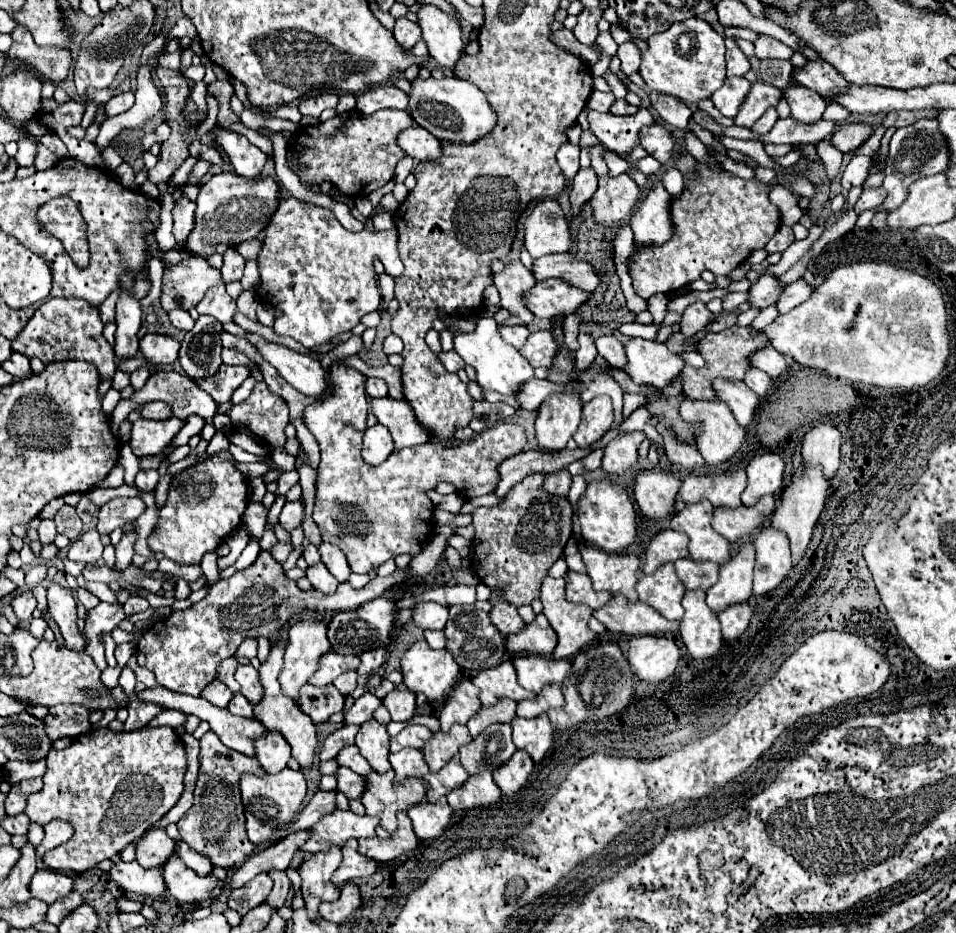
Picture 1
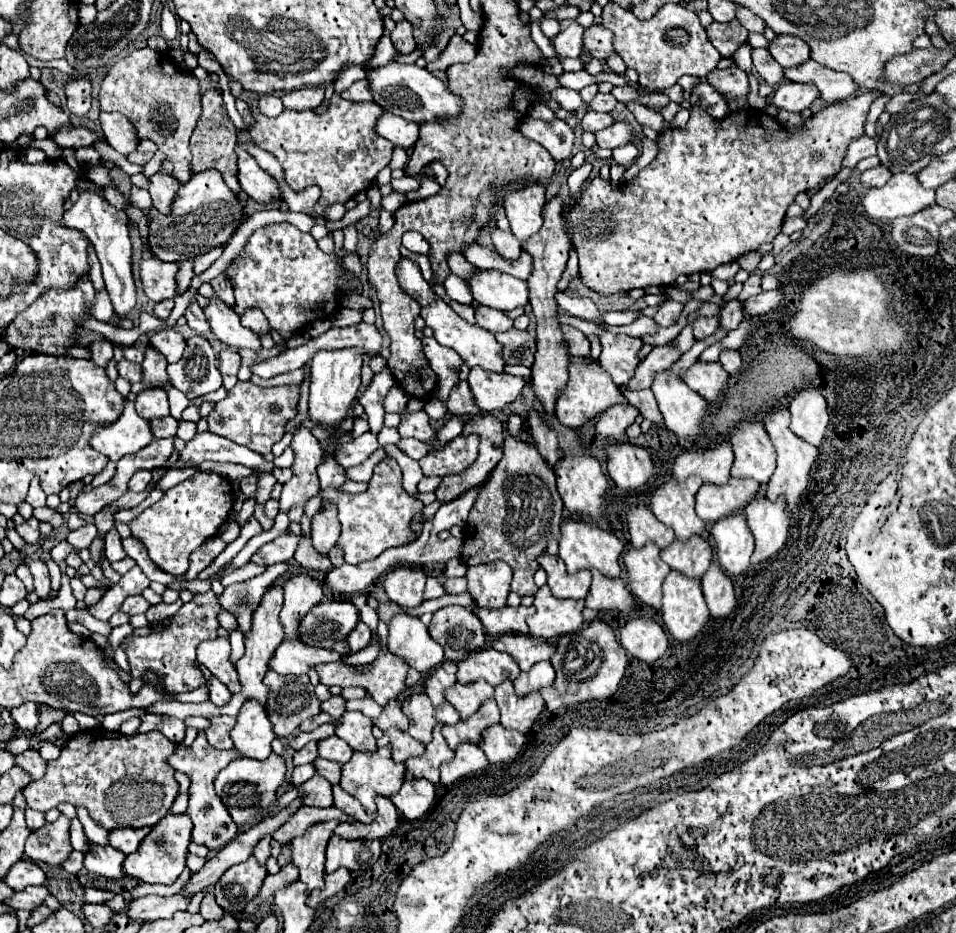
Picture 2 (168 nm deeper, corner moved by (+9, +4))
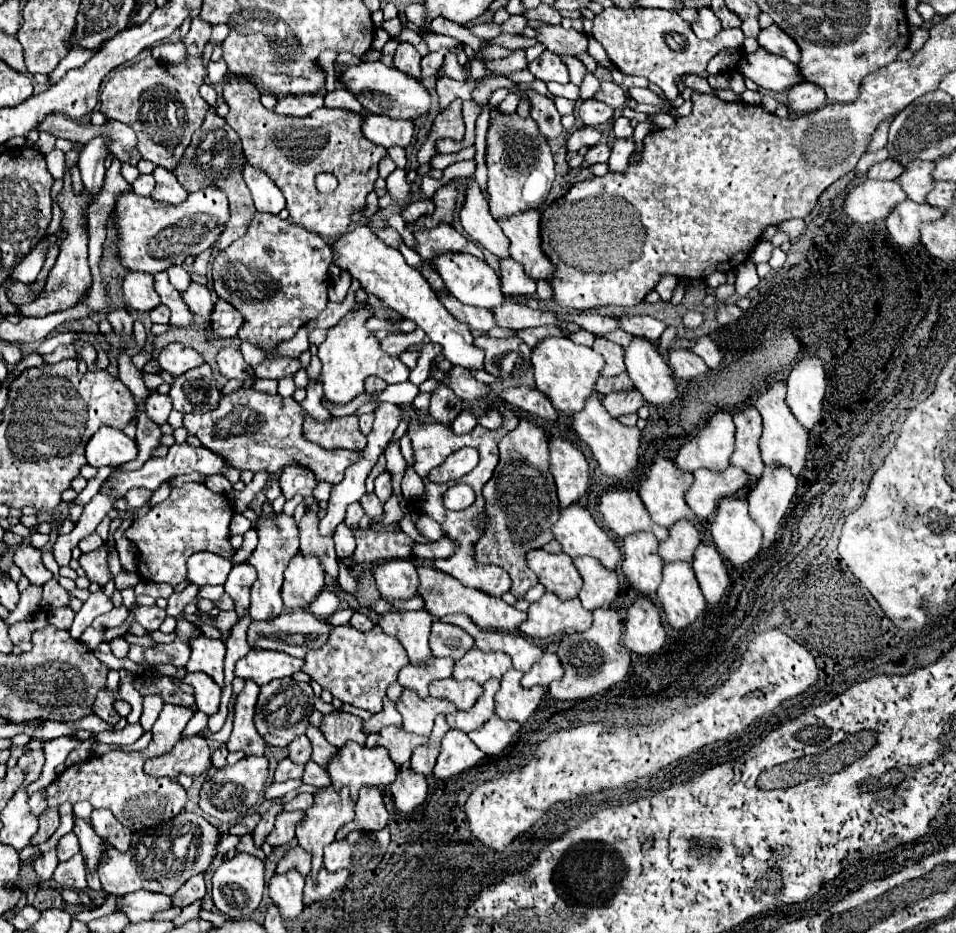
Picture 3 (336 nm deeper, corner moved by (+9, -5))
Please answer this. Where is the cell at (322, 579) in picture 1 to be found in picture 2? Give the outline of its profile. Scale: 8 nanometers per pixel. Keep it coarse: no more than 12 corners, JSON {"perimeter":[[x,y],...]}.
{"perimeter":[[300,538],[294,560],[306,570],[334,568],[326,554]]}

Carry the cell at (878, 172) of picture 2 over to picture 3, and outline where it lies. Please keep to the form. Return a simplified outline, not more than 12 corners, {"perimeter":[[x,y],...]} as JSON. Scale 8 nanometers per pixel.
{"perimeter":[[892,159],[870,167],[870,179],[898,179],[904,167]]}

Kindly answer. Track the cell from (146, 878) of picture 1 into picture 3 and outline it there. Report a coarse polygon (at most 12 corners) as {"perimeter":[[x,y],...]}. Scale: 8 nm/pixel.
{"perimeter":[[82,819],[74,833],[80,841],[86,871],[104,859],[104,841]]}

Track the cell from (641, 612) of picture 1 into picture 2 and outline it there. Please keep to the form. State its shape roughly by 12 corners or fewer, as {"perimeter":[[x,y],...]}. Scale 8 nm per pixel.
{"perimeter":[[594,568],[588,608],[634,612],[620,578]]}

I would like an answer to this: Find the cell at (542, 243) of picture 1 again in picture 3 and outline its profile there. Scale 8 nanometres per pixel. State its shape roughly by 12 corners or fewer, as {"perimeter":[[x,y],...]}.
{"perimeter":[[502,115],[486,143],[494,219],[544,207],[554,159],[536,123]]}

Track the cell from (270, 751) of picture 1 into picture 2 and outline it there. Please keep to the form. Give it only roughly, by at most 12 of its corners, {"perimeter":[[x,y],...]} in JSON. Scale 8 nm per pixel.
{"perimeter":[[246,700],[230,732],[248,758],[268,758],[276,738],[264,706]]}

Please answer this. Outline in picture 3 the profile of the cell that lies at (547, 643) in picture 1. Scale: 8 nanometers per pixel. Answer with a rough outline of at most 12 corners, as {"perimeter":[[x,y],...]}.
{"perimeter":[[418,567],[434,617],[468,615],[480,629],[518,631],[526,613],[436,567]]}

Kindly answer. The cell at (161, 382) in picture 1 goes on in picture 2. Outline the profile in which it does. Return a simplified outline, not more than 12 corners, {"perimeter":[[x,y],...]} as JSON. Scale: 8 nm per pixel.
{"perimeter":[[156,348],[142,362],[146,384],[168,384],[166,358]]}

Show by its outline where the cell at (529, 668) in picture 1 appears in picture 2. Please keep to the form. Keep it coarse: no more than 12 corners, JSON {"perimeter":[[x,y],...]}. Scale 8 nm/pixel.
{"perimeter":[[502,634],[494,650],[516,658],[520,670],[550,660],[554,644],[524,634]]}

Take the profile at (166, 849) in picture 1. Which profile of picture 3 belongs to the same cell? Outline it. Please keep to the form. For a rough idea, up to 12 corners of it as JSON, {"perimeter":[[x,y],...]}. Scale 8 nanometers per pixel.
{"perimeter":[[108,809],[92,811],[92,829],[118,851],[128,851],[132,831]]}

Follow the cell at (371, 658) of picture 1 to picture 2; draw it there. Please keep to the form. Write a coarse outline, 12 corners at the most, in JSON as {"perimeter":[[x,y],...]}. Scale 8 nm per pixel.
{"perimeter":[[360,620],[348,634],[352,652],[362,650],[372,638],[370,628]]}

